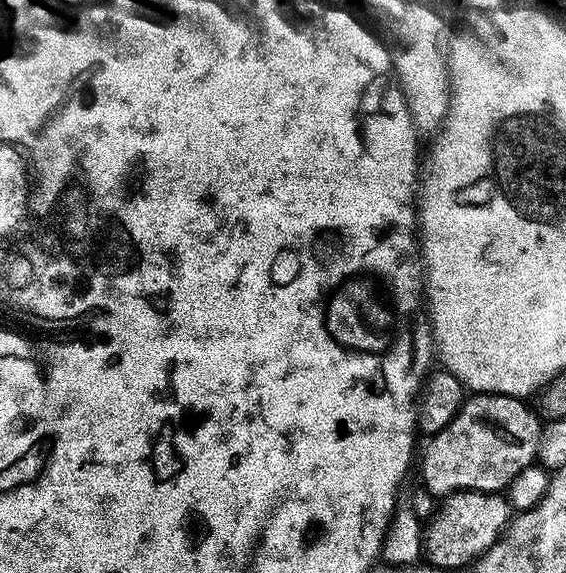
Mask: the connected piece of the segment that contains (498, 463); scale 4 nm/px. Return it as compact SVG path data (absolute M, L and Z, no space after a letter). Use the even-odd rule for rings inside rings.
M472 395L449 426L430 437L431 445L423 456L422 485L426 491L436 498L457 492L506 493L513 478L536 463L544 425L536 409L527 404L517 396Z

